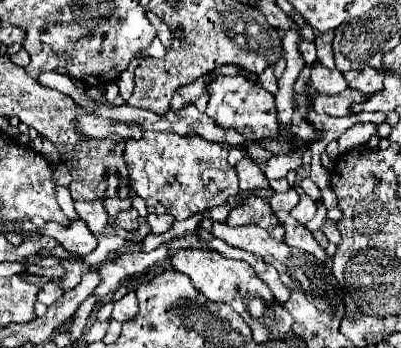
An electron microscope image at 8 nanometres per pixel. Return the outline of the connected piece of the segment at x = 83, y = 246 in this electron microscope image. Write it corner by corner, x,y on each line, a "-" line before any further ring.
83,219
71,221
69,227
63,227
58,223
46,222
43,227
38,229
41,235
53,237
59,245
63,245
69,253
85,257
97,247
97,237
87,229

